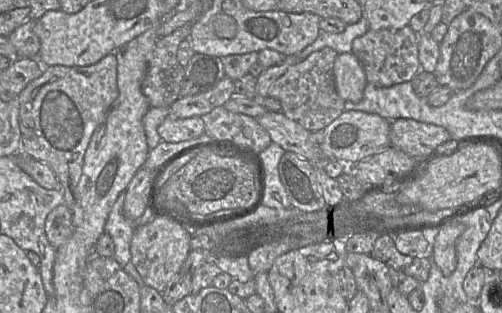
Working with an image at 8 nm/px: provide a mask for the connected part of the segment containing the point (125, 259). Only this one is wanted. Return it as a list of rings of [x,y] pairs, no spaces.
[[[126,190],[118,195],[104,227],[104,232],[109,234],[114,242],[113,258],[123,268],[131,261],[130,243],[135,229],[135,223],[126,219],[123,214],[125,195]]]

